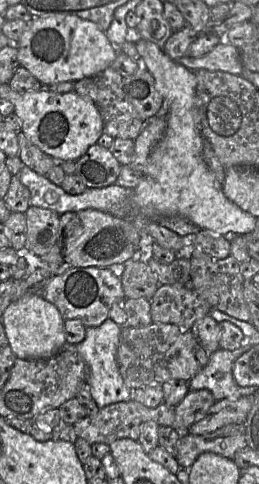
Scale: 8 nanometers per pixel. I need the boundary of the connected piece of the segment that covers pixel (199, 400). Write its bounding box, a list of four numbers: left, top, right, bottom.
[173,389,215,434]

